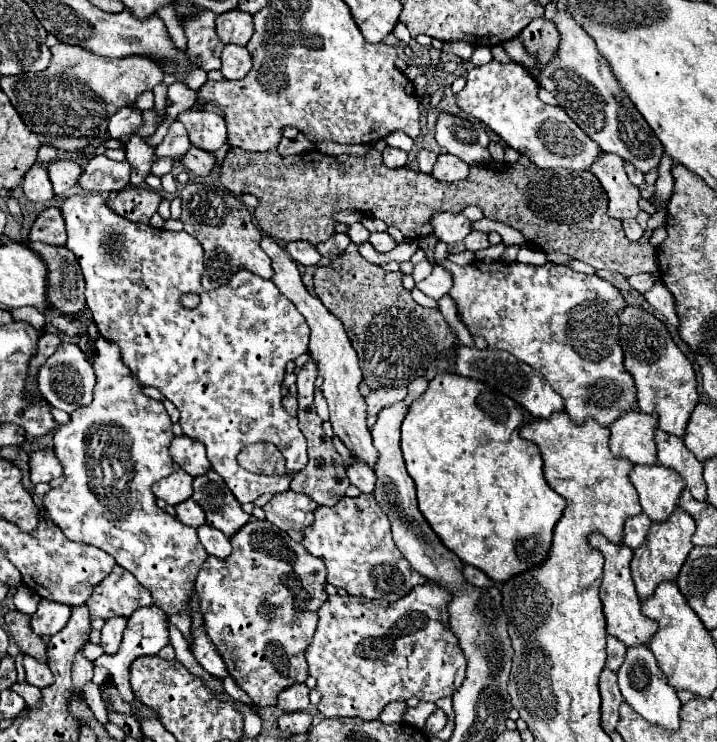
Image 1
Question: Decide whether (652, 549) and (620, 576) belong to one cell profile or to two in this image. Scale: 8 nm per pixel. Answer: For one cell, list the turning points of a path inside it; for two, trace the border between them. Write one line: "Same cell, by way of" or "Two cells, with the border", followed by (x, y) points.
Two cells, with the border (634, 551), (633, 559), (630, 563), (630, 571), (631, 576), (633, 577), (633, 582), (635, 582), (636, 591), (639, 595), (639, 600), (641, 601)

